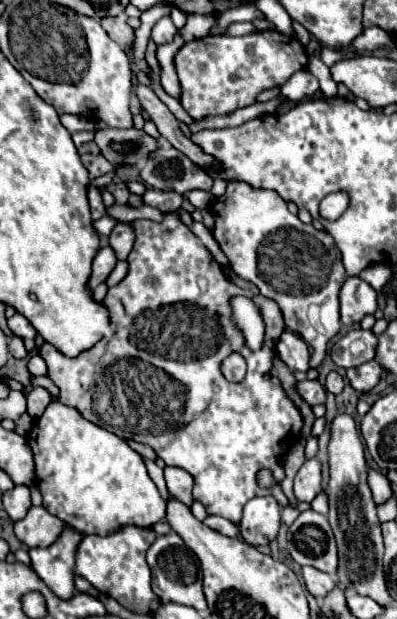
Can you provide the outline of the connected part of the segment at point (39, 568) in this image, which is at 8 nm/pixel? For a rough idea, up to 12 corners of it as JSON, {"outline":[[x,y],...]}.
{"outline":[[66,529],[52,547],[28,549],[32,569],[60,599],[72,583],[80,533]]}

